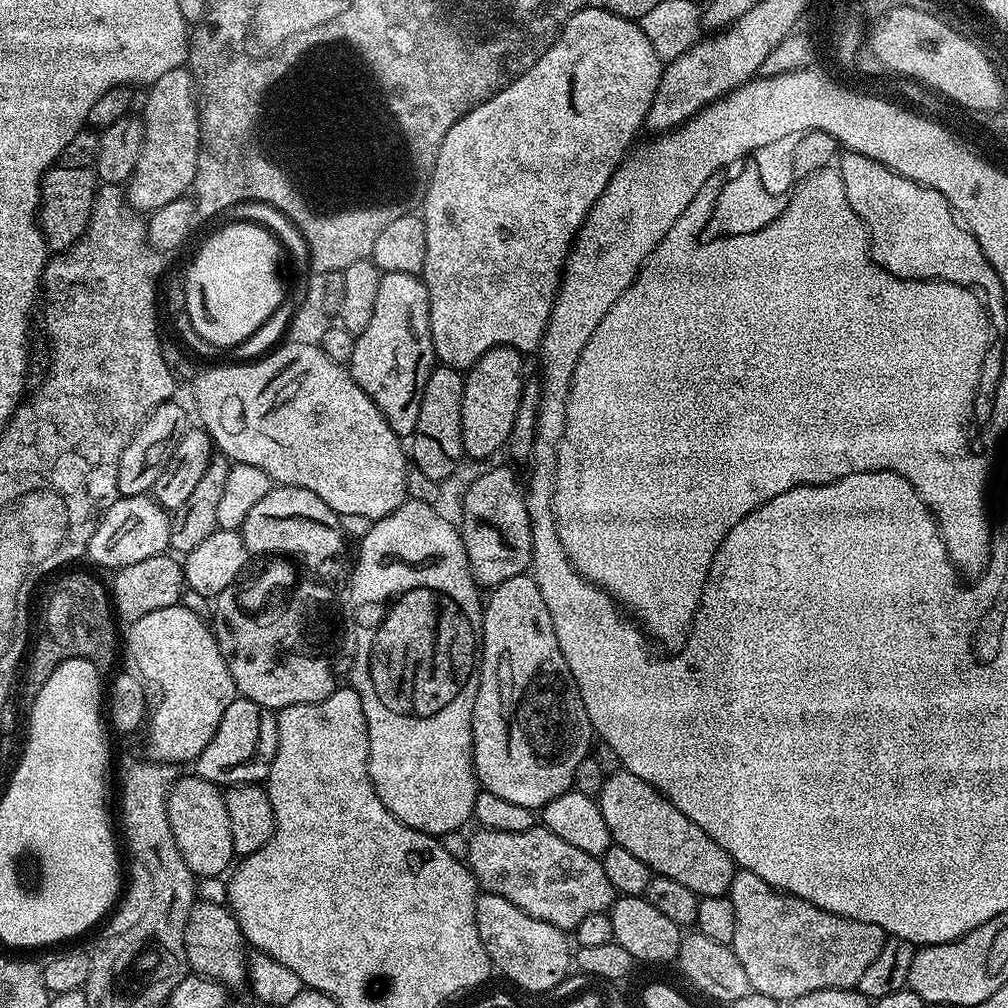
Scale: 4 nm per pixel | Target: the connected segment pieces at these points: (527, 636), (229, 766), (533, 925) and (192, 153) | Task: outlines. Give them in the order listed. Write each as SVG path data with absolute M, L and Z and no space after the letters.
M525 574L503 580L498 587L487 593L483 610L484 634L480 641L480 685L472 711L472 764L476 767L476 779L483 791L498 794L498 798L506 798L506 802L514 802L518 806L526 806L533 810L543 810L551 800L558 798L558 794L569 791L575 785L578 762L582 762L590 755L590 749L594 744L592 724L588 720L586 706L582 706L582 698L570 674L570 666L566 666L566 658L562 658L562 646L558 646L558 637L554 635L554 622L550 622L550 610L546 610L542 590L538 590L536 581L531 575Z
M237 698L226 706L226 714L222 714L222 722L218 722L218 730L214 730L214 738L206 742L206 750L196 757L194 772L221 786L260 784L267 781L277 746L278 726L273 709Z
M489 892L477 895L476 925L491 967L495 971L497 968L510 983L528 992L552 994L555 987L570 975L574 952L572 948L568 949L565 929L542 922L514 906L514 902Z
M187 67L175 68L165 71L168 76L162 74L162 78L151 81L148 97L144 100L144 141L141 153L138 154L136 168L132 172L131 179L126 184L126 199L137 212L151 214L166 206L170 202L181 199L184 192L193 187L196 180L196 167L198 166L198 154L200 153L200 110L198 100L192 97L194 89L194 77Z

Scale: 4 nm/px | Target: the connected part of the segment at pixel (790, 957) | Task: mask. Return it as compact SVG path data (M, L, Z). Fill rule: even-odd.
M745 868L734 874L727 896L734 902L734 938L730 947L742 962L742 970L746 970L749 989L781 1002L802 998L810 990L856 988L886 939L882 926L830 914L770 887Z

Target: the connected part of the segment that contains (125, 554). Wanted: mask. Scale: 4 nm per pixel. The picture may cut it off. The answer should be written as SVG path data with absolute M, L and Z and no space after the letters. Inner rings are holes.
M148 494L119 497L100 517L99 526L91 535L86 554L109 570L125 568L135 562L142 562L145 558L163 555L170 546L170 528L171 517L155 497Z

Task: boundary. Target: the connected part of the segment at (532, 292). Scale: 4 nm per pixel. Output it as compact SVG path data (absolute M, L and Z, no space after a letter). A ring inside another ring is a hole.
M589 6L565 22L564 29L550 50L539 53L514 83L494 94L494 98L470 110L458 122L448 125L448 133L440 147L434 174L430 178L430 186L422 205L422 219L426 226L426 262L422 279L428 287L432 345L441 365L467 370L474 362L478 362L478 358L482 358L482 354L486 354L486 350L507 344L522 354L535 353L539 349L540 339L544 337L552 313L552 304L560 289L560 277L564 263L568 261L568 253L572 251L586 214L596 205L614 170L633 147L632 139L642 132L650 102L654 102L654 90L658 90L661 67L662 62L658 54L654 54L654 46L650 46L650 38L646 38L637 21L627 20L603 6Z

